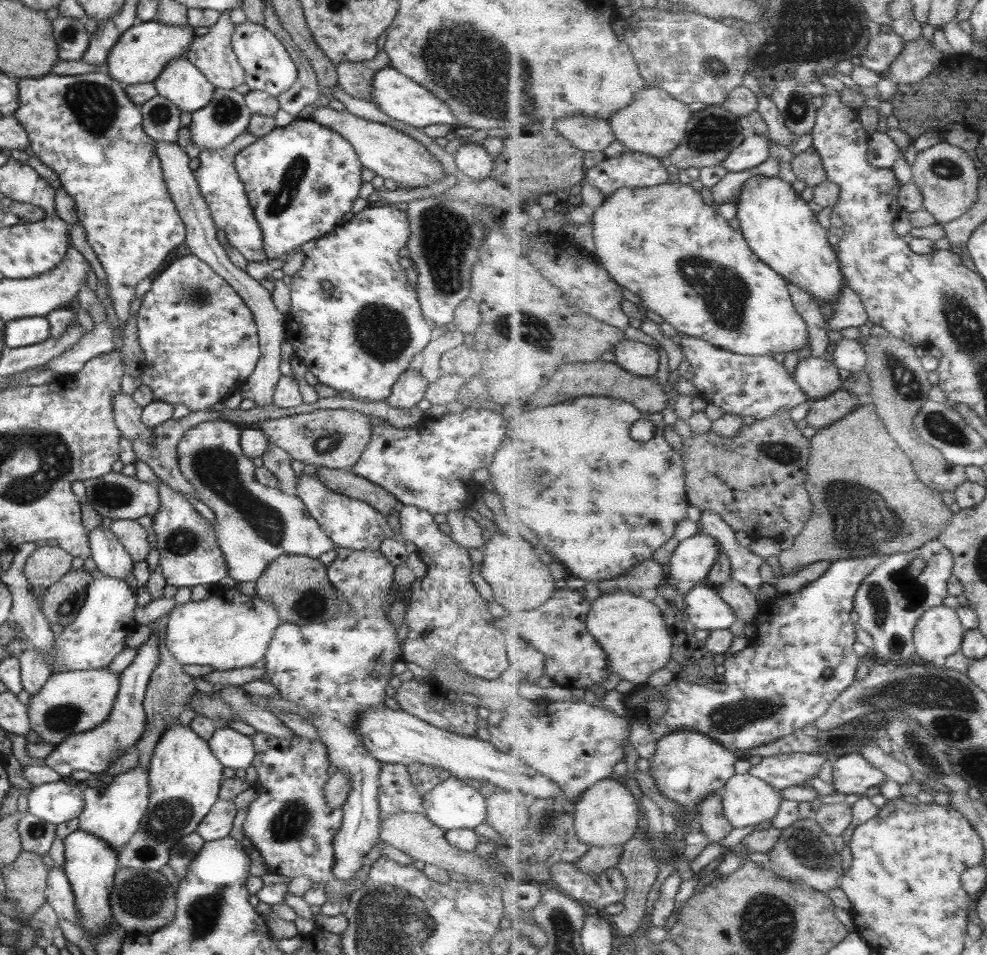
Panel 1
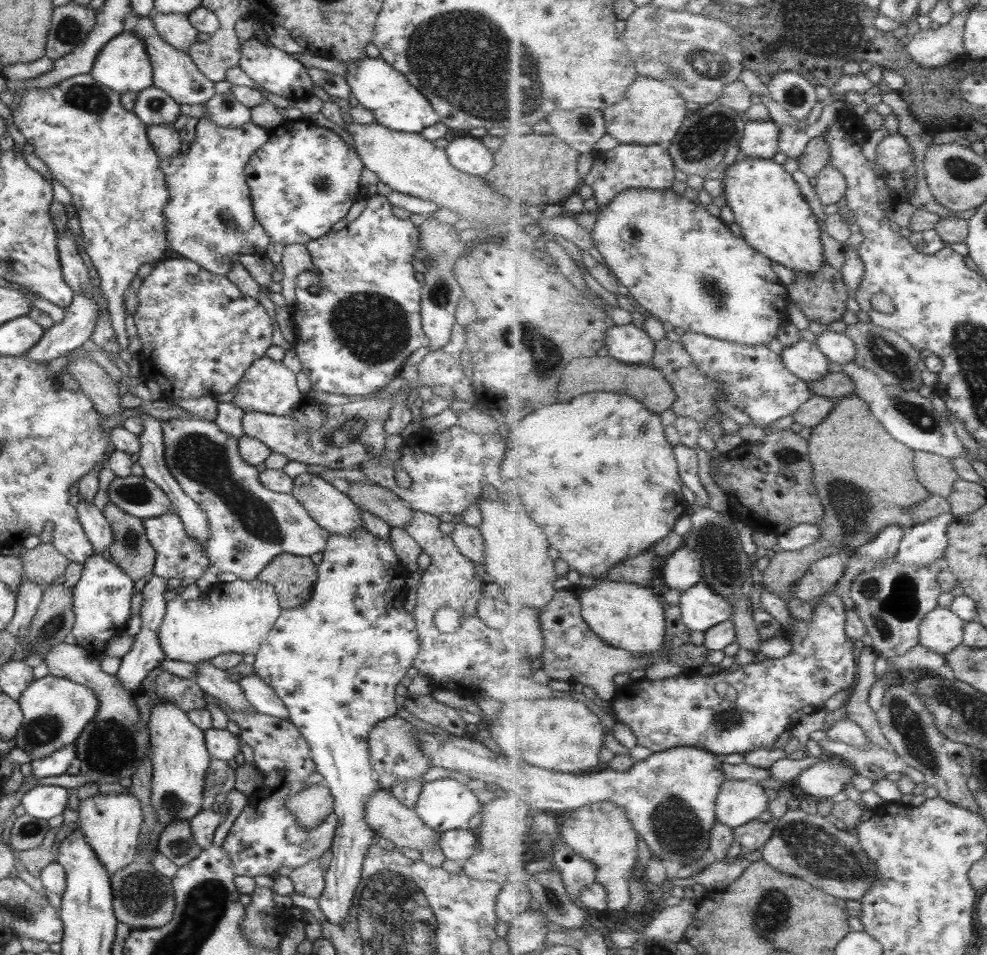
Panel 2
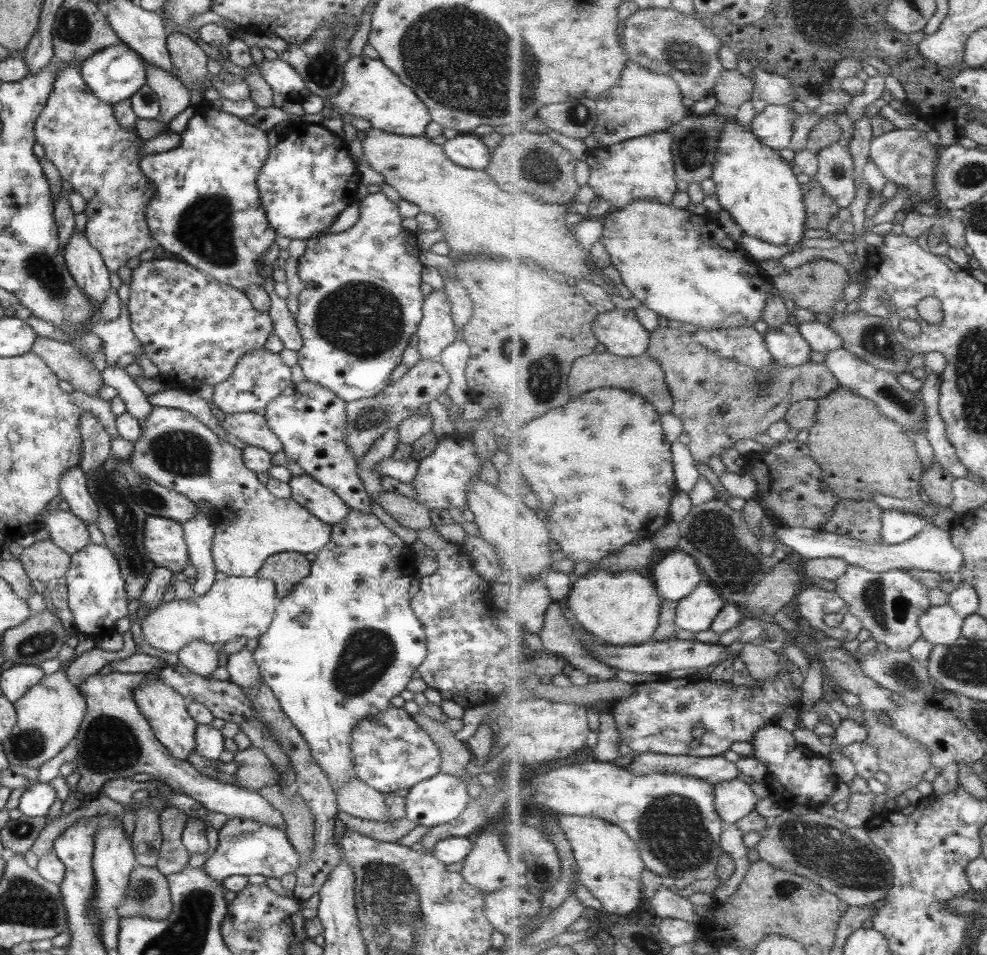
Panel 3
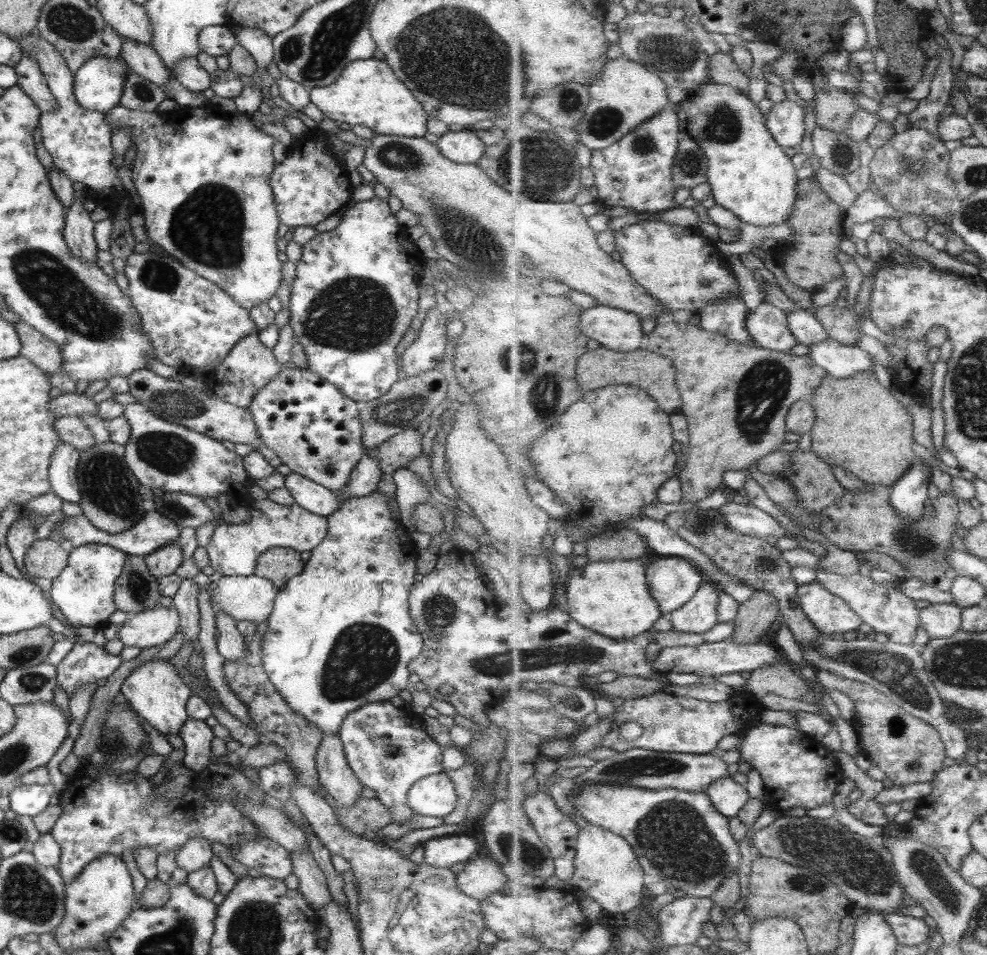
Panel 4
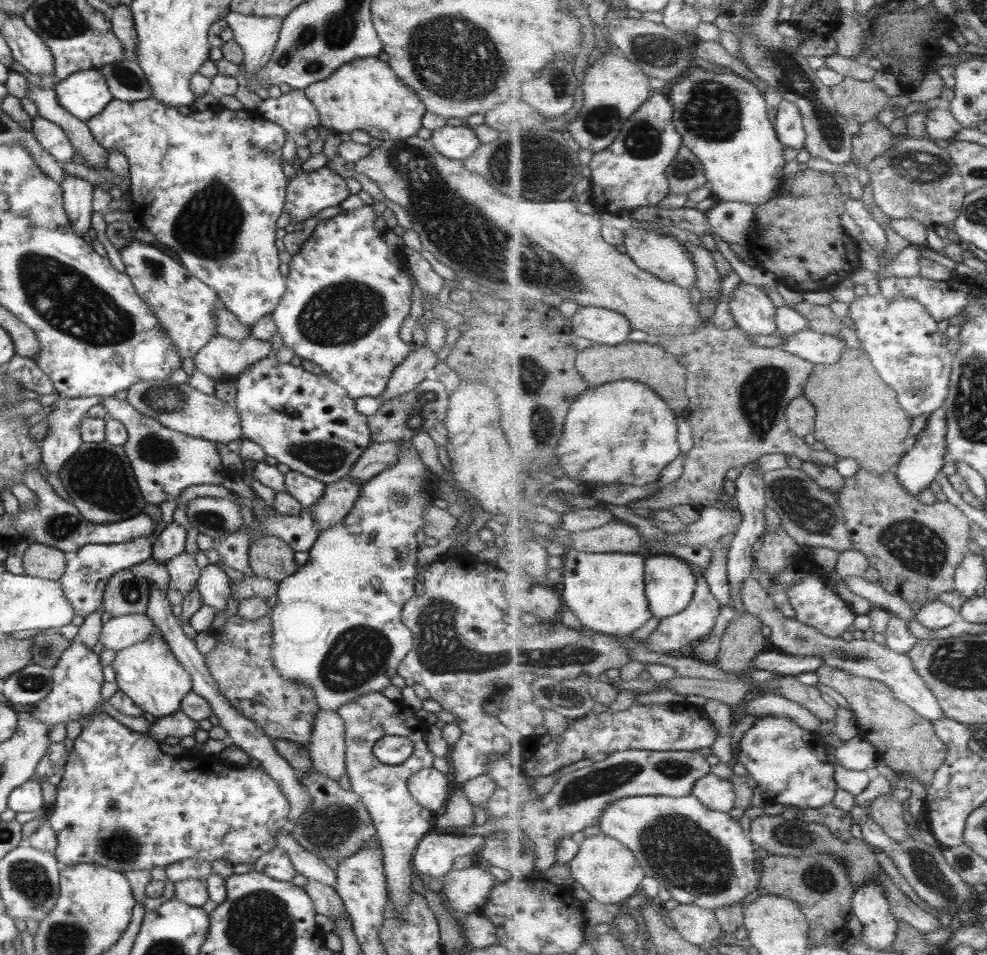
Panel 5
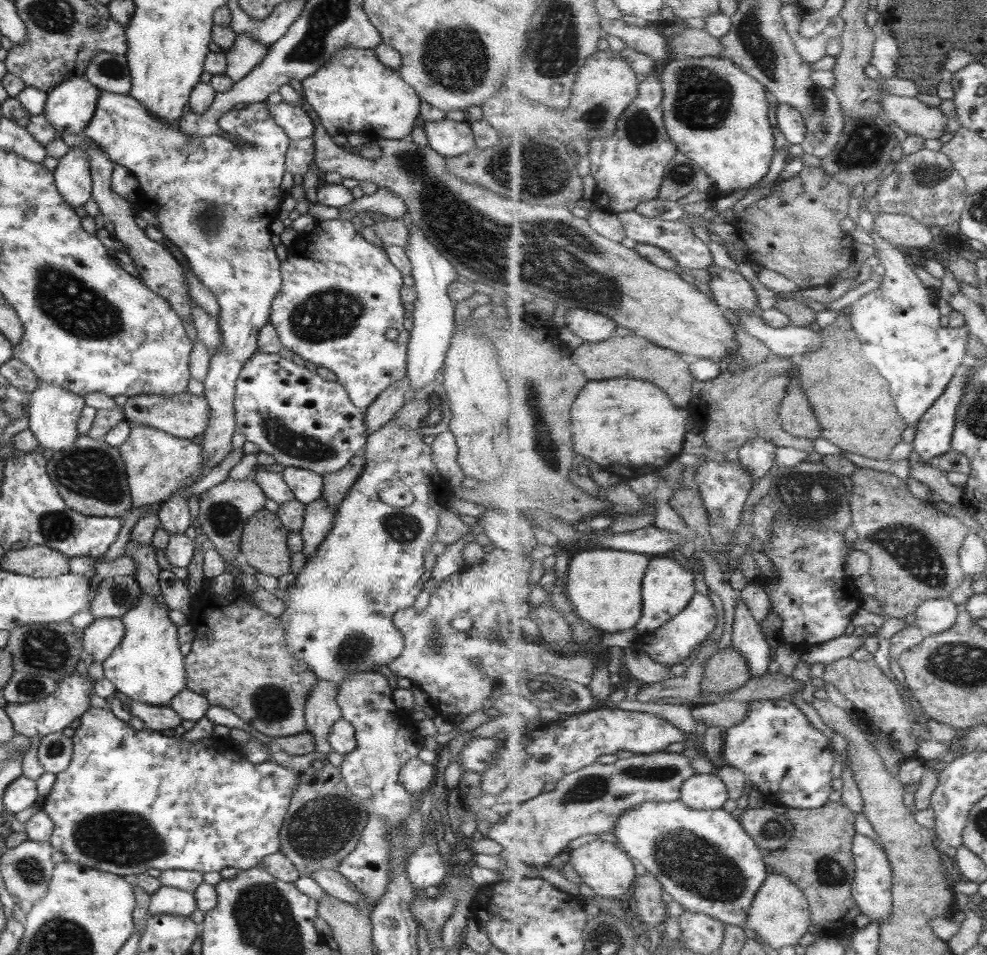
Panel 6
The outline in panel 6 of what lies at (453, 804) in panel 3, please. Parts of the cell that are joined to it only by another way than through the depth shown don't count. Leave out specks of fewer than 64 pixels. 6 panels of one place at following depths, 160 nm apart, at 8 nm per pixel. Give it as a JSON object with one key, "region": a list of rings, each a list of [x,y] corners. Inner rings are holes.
{"region":[[[413,757],[405,761],[402,767],[397,779],[405,791],[418,798],[422,792],[429,790],[435,780],[435,765],[426,764],[418,757]]]}

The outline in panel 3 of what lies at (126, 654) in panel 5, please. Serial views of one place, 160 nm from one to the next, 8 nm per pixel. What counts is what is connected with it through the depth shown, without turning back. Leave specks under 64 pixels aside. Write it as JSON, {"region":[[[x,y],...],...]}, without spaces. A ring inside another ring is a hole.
{"region":[[[160,680],[141,681],[131,690],[131,697],[141,716],[149,723],[154,737],[165,747],[165,750],[173,758],[188,762],[186,756],[191,751],[194,752],[194,730],[197,724],[187,713],[187,700]]]}

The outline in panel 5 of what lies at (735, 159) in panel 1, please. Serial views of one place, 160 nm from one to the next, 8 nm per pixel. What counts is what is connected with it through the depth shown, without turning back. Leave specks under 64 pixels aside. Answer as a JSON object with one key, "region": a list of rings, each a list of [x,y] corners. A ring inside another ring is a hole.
{"region":[[[783,99],[777,107],[775,125],[778,136],[786,147],[804,149],[808,134],[804,127],[804,116],[797,104]]]}

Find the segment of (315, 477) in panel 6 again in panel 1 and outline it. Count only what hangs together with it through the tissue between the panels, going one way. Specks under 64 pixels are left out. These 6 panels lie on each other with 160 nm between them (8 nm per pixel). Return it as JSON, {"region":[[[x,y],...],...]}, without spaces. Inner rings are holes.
{"region":[[[297,478],[294,489],[294,495],[304,504],[307,514],[316,520],[319,528],[335,547],[354,551],[375,551],[378,550],[378,544],[387,537],[402,544],[400,538],[387,525],[385,516],[360,500],[329,490],[319,479]]]}

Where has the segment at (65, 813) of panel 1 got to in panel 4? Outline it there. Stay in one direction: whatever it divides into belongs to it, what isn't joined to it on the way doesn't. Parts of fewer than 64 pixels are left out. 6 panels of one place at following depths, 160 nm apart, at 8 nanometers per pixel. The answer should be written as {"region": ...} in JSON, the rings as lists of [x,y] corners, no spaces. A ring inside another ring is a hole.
{"region":[[[49,783],[16,785],[8,793],[8,809],[19,816],[35,816],[45,810],[53,793]]]}

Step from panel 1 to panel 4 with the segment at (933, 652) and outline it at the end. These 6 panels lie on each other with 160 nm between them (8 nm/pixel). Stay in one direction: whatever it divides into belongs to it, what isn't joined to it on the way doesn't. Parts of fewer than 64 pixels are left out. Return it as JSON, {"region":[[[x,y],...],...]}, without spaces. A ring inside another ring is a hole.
{"region":[[[933,603],[920,609],[921,627],[930,639],[951,638],[962,629],[963,609],[953,603]]]}

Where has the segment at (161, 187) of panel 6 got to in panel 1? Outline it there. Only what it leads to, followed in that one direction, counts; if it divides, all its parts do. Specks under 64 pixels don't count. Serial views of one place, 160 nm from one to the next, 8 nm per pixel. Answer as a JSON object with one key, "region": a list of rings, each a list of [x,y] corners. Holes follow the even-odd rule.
{"region":[[[243,132],[237,134],[225,148],[221,150],[205,150],[199,152],[196,157],[199,159],[199,167],[192,172],[199,189],[199,195],[203,198],[206,207],[209,209],[211,221],[216,231],[221,230],[233,248],[236,248],[241,256],[249,262],[261,262],[265,260],[264,242],[262,233],[255,221],[253,212],[243,189],[243,184],[239,181],[234,168],[234,157],[237,152],[249,147],[256,140],[256,136]]]}

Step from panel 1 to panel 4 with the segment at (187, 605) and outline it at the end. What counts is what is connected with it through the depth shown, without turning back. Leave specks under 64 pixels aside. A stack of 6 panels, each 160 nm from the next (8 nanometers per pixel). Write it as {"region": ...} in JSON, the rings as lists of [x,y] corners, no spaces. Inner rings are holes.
{"region":[[[225,576],[212,584],[211,604],[236,622],[250,620],[263,622],[272,611],[276,588],[260,576]],[[158,602],[154,608],[128,615],[117,630],[117,639],[124,646],[151,648],[167,643],[177,632],[178,614],[171,607],[163,607]]]}

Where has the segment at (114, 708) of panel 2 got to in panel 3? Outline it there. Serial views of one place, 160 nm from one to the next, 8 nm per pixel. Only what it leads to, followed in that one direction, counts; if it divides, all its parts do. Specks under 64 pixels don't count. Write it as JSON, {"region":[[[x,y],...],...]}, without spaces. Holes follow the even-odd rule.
{"region":[[[111,671],[105,676],[95,673],[83,679],[78,692],[85,700],[86,710],[73,738],[77,749],[73,762],[81,776],[74,790],[86,796],[100,792],[102,784],[107,780],[131,778],[134,774],[145,773],[162,781],[175,793],[193,798],[206,810],[225,814],[228,818],[248,818],[259,824],[284,829],[286,824],[281,813],[261,798],[258,792],[211,780],[195,771],[188,762],[173,758],[165,750],[154,737],[149,723],[141,716],[131,697],[131,690],[143,681],[147,673],[123,674]]]}

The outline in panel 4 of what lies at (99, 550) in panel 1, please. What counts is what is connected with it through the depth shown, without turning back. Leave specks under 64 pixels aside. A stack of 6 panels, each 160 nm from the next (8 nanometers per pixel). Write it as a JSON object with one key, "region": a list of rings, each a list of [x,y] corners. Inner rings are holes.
{"region":[[[59,441],[49,455],[47,469],[50,492],[65,502],[78,504],[80,488],[76,481],[76,466],[80,450],[73,445]]]}

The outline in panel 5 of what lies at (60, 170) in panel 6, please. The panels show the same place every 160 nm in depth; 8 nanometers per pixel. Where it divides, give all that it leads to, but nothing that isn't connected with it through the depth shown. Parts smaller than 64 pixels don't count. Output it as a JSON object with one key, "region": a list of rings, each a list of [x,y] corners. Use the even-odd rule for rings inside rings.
{"region":[[[65,174],[59,185],[62,193],[62,207],[71,230],[75,236],[82,237],[91,228],[91,199],[93,187],[89,182],[77,176]]]}

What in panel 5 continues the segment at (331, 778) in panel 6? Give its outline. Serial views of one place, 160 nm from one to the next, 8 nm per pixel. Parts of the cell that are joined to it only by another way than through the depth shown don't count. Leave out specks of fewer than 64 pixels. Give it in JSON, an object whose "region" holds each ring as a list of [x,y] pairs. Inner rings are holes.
{"region":[[[311,769],[309,774],[299,776],[299,785],[310,796],[310,805],[300,814],[294,824],[288,826],[291,838],[307,852],[317,858],[335,858],[341,862],[350,854],[357,852],[363,842],[374,834],[368,812],[364,809],[360,796],[350,790],[342,790],[338,782],[325,778],[323,774]]]}

